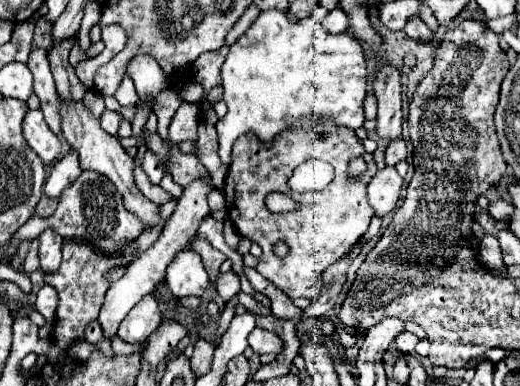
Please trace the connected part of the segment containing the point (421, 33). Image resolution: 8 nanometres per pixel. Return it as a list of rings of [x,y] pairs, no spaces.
[[[419,17],[411,19],[411,23],[405,27],[405,33],[417,43],[433,43],[433,31]]]

